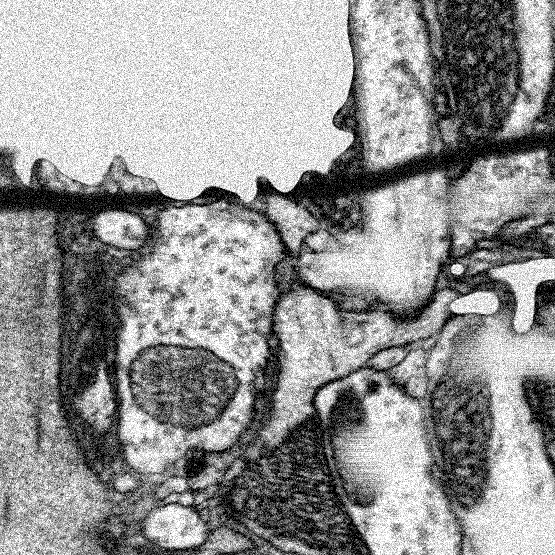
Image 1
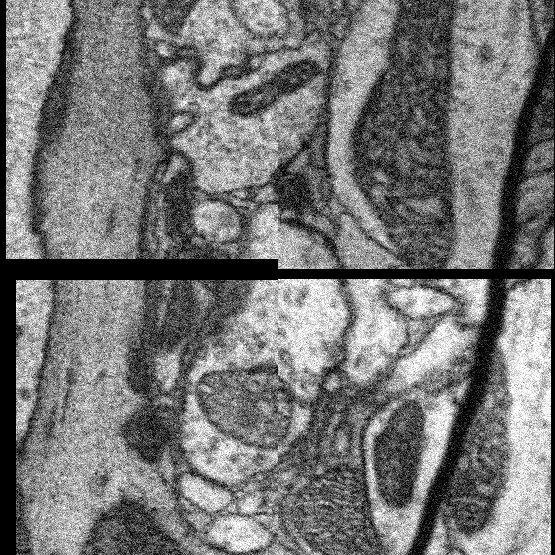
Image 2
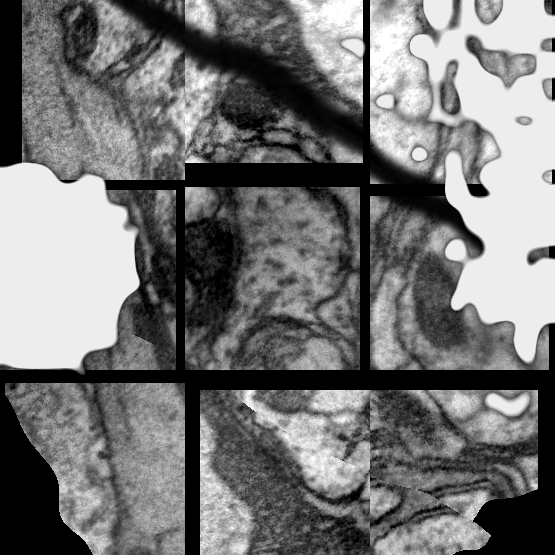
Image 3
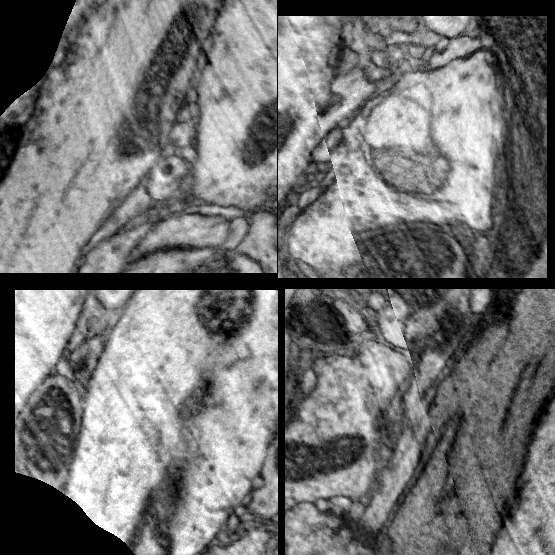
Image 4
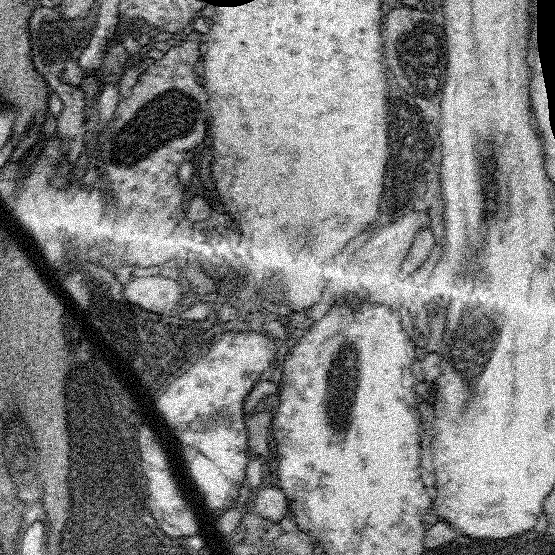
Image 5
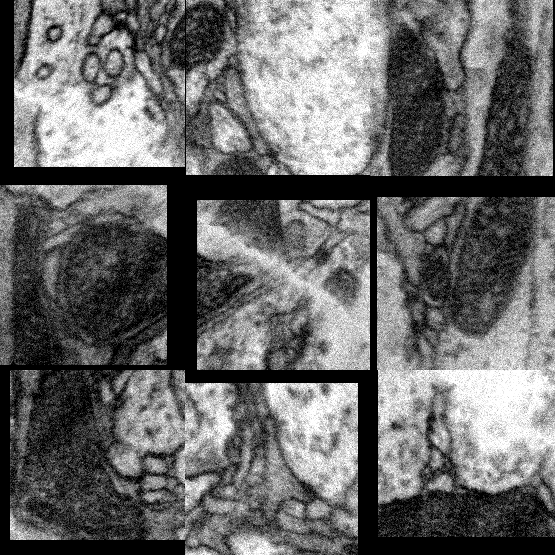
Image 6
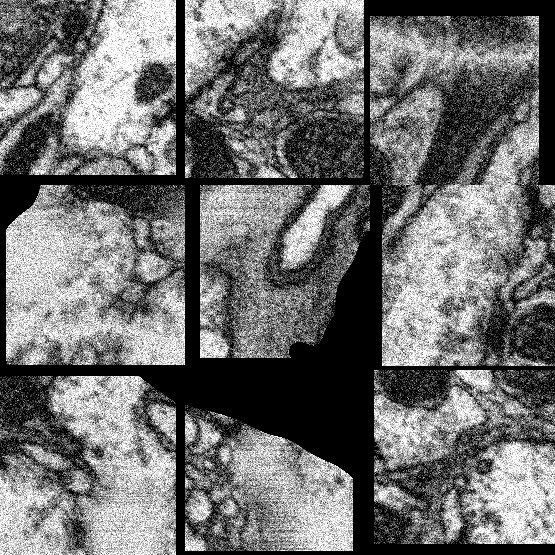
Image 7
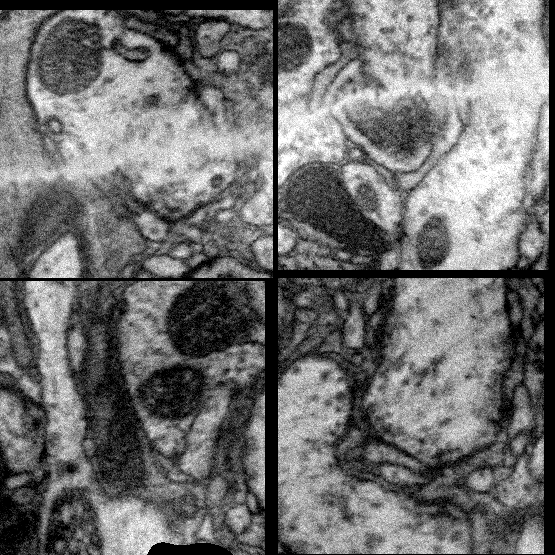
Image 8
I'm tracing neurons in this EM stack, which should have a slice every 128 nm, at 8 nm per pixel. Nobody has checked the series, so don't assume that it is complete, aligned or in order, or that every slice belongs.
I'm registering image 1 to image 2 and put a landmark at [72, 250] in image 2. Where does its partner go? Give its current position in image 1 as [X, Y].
[0, 271]

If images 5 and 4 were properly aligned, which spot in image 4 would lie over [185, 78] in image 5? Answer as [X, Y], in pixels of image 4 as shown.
[267, 491]

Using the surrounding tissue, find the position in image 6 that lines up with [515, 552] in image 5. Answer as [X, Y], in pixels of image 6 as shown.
[502, 523]

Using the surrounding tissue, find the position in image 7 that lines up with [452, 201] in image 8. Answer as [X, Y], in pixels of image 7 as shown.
[99, 136]

